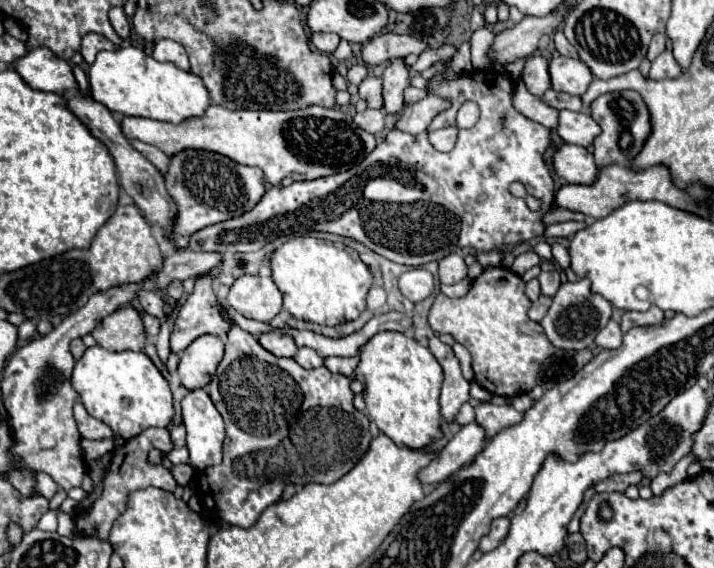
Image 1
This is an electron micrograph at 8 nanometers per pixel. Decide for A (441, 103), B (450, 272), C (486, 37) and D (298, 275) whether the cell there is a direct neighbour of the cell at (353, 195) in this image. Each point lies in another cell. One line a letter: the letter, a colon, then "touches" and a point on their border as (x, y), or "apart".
A: touches (432, 119)
B: touches (450, 252)
C: touches (483, 70)
D: touches (298, 234)

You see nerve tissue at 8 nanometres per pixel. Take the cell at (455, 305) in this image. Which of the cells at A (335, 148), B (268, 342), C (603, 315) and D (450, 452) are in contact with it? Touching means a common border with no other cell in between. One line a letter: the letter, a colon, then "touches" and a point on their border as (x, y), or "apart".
A: apart
B: apart
C: touches (546, 335)
D: apart

